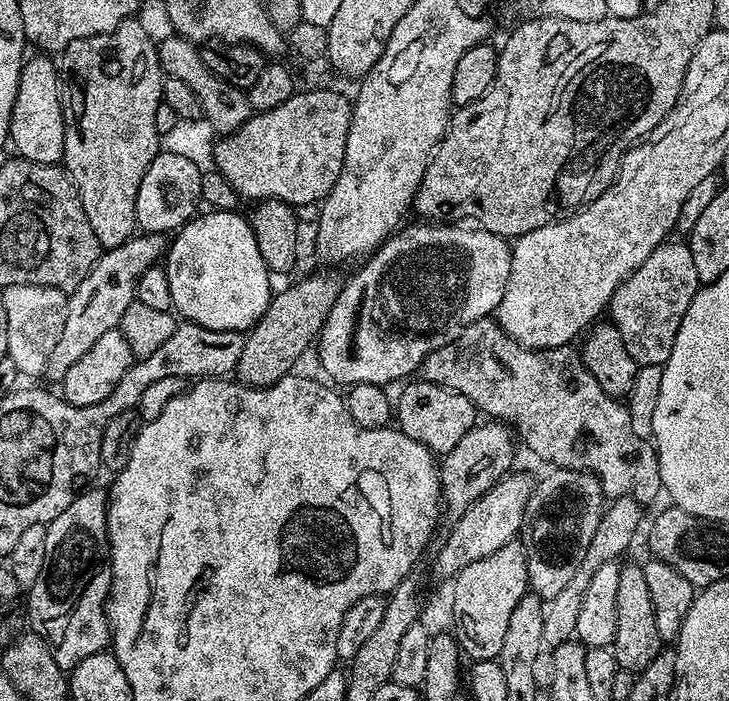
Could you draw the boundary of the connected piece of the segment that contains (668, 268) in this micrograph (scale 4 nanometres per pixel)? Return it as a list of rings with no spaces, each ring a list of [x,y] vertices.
[[[672,243],[659,244],[650,254],[650,258],[646,258],[646,262],[642,262],[642,266],[638,266],[638,270],[634,270],[634,274],[627,276],[614,290],[612,300],[606,309],[607,315],[612,315],[609,316],[610,323],[616,327],[618,334],[622,334],[622,342],[626,342],[626,350],[630,350],[630,358],[634,358],[637,365],[659,364],[663,366],[668,361],[674,346],[674,338],[678,334],[678,326],[682,326],[682,318],[694,294],[702,287],[698,270],[694,270],[694,258],[687,243]]]

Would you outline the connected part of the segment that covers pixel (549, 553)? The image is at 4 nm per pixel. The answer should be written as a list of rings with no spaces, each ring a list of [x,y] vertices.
[[[552,468],[549,473],[549,476],[535,481],[530,502],[526,502],[519,534],[528,559],[529,589],[543,601],[556,597],[570,583],[570,578],[577,573],[578,566],[582,565],[582,560],[590,547],[590,540],[598,530],[599,520],[606,509],[604,491],[592,472],[573,468]]]

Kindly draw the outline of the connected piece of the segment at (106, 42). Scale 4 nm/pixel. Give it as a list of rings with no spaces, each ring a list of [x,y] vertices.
[[[136,18],[124,20],[109,32],[70,42],[58,56],[58,71],[62,81],[60,105],[64,111],[64,158],[63,167],[76,184],[90,218],[90,227],[98,234],[101,249],[117,248],[132,239],[137,231],[136,203],[138,186],[150,162],[162,150],[162,137],[154,126],[154,114],[164,98],[166,73],[160,67],[158,44],[142,30]]]

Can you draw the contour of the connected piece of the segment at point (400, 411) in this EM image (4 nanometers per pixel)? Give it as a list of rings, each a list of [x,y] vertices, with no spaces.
[[[416,378],[408,383],[403,385],[405,388],[401,390],[400,397],[397,395],[394,400],[394,420],[400,431],[414,438],[414,442],[422,442],[422,446],[426,446],[433,454],[454,450],[458,438],[462,438],[462,434],[478,423],[476,405],[470,398],[428,380]]]

